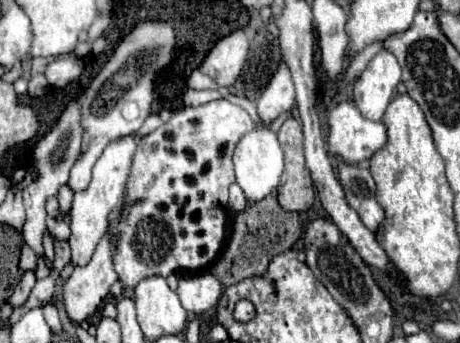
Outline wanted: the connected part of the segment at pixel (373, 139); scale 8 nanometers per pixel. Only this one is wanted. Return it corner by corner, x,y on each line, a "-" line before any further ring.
341,102
335,108
331,108
327,112
327,124
329,124
327,152
335,158
341,158
347,164
359,164
363,160
369,160
387,142
387,132
385,132
383,122
371,122
363,118
357,106
351,102

